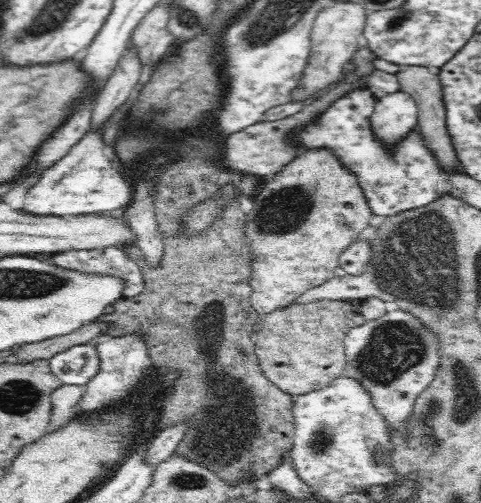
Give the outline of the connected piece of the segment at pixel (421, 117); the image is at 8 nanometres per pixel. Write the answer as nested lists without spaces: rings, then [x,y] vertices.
[[[409,65],[401,66],[400,71],[395,74],[402,92],[408,93],[415,100],[418,109],[418,131],[426,139],[429,148],[436,153],[438,162],[442,163],[442,168],[444,170],[452,170],[454,167],[460,168],[454,148],[450,145],[450,137],[447,134],[446,111],[443,105],[442,84],[438,77],[438,69],[424,65]]]

